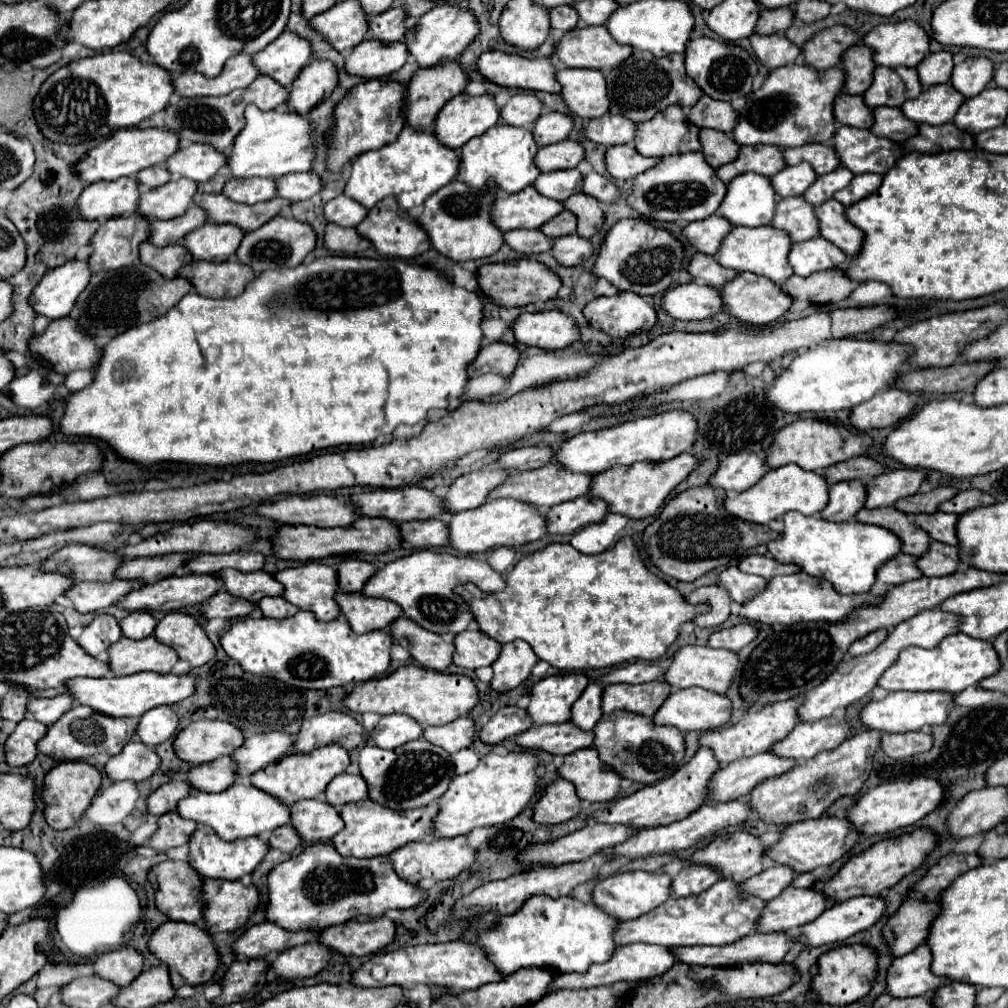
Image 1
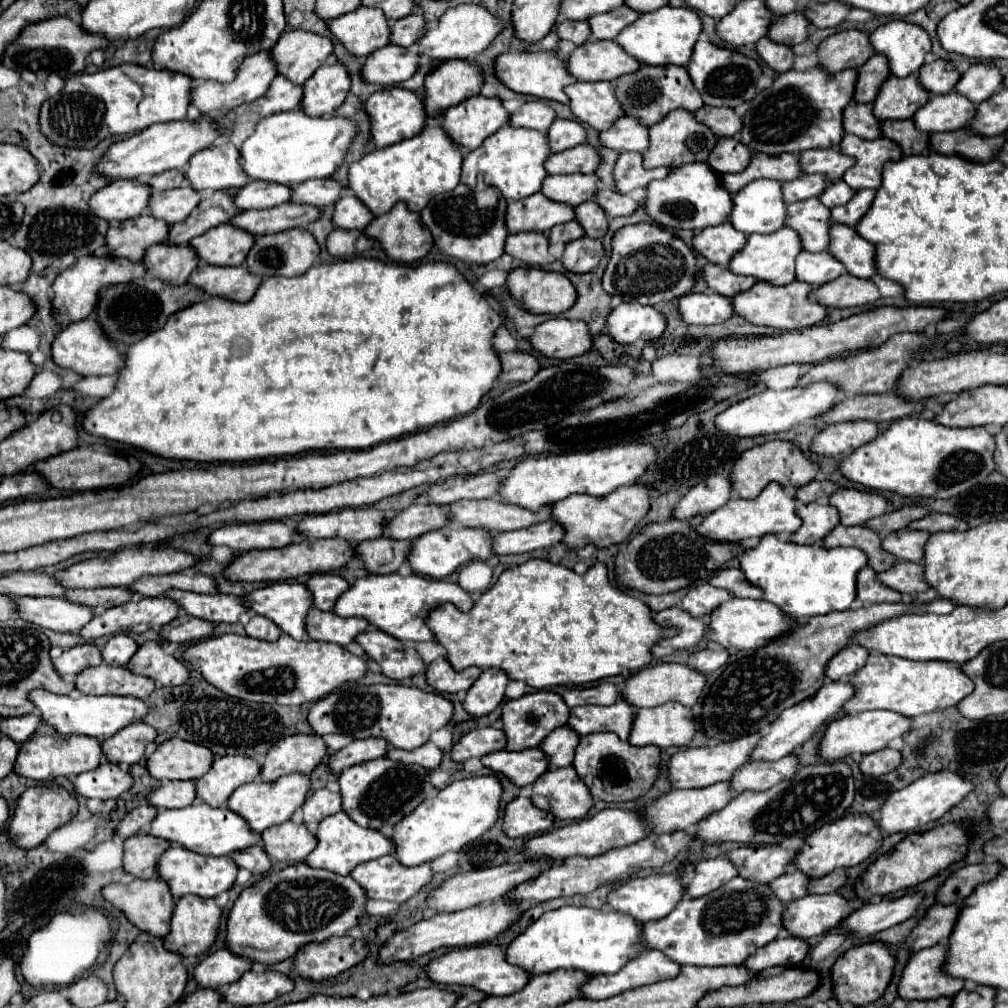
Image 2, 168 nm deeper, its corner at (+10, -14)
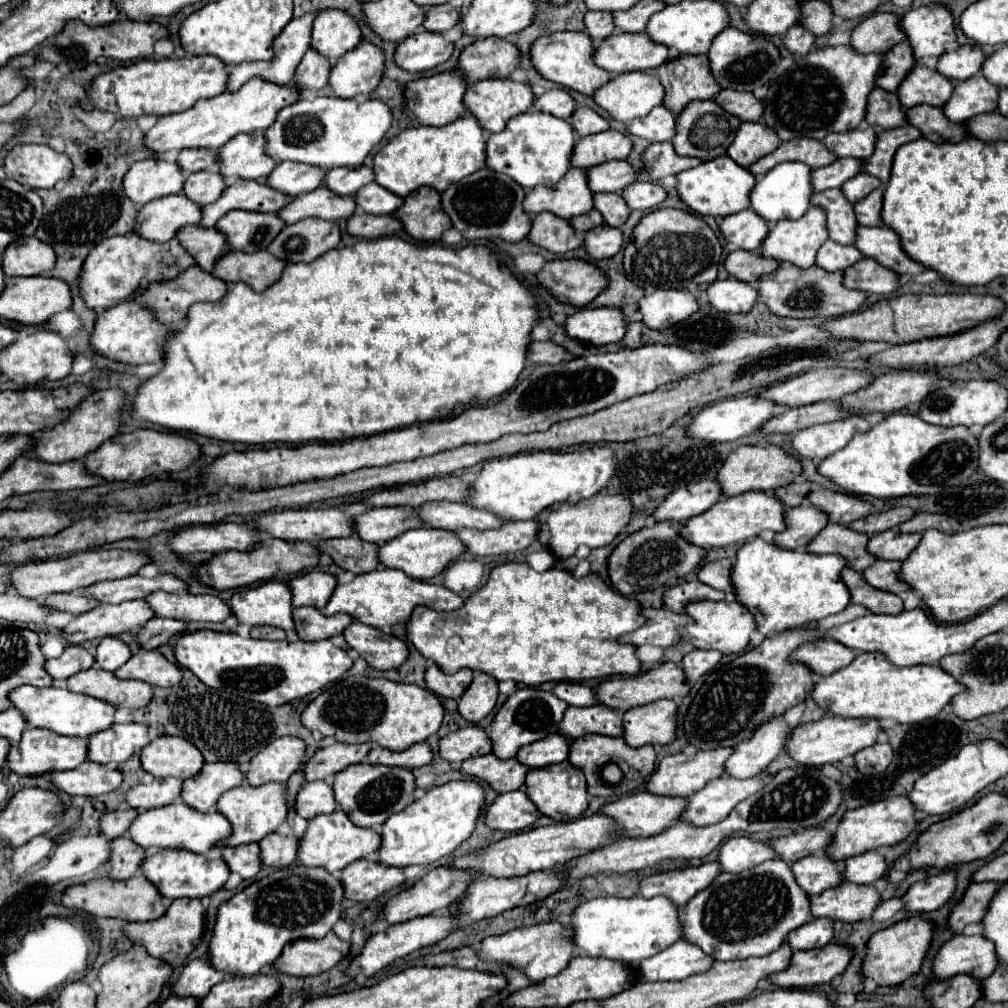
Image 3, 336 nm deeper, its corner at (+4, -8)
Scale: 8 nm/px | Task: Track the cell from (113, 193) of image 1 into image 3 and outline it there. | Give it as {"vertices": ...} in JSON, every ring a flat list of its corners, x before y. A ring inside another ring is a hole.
{"vertices":[[156,157,136,161,124,177,124,193,136,203,146,205,164,195,180,193,186,173,176,161,162,161]]}

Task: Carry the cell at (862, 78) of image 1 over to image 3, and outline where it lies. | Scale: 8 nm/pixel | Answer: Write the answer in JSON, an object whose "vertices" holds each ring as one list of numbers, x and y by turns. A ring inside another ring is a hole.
{"vertices":[[908,41,898,43,884,55,884,67,880,77,876,79,876,85,886,91,896,91,914,65,916,65,916,57,912,53,910,43]]}

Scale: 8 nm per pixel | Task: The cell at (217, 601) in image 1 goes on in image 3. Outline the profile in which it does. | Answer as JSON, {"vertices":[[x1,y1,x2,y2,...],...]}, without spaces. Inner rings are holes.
{"vertices":[[154,617,136,633,136,643,142,649,156,649,156,647,168,643,174,635,182,635,184,629,186,629,184,621]]}

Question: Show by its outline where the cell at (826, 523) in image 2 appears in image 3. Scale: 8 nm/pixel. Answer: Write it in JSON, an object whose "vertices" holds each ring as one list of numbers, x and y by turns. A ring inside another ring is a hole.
{"vertices":[[804,503,800,507,786,509,786,529,774,535,774,545,780,549,796,549,802,551,828,523,828,517,820,513,820,509]]}

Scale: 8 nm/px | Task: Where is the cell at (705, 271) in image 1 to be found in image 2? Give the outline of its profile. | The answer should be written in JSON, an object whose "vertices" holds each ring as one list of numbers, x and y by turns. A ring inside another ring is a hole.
{"vertices":[[704,265,702,269,702,277,708,283,708,289,714,293,722,293,724,297,734,297,740,291,750,289,756,281,750,277,742,277,742,275,734,275,732,271,718,267,718,265]]}

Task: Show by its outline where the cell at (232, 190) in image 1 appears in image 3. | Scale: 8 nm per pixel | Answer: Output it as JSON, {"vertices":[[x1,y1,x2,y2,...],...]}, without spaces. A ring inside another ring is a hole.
{"vertices":[[284,161,268,175,268,185,282,193,300,195,320,187,324,173,326,169,316,169,316,165,296,165,294,161]]}

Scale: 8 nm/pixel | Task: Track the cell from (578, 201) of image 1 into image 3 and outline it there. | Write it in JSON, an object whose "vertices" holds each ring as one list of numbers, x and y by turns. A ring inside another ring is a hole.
{"vertices":[[596,193,594,207,604,215,606,225,622,227,630,215,630,209,620,193]]}

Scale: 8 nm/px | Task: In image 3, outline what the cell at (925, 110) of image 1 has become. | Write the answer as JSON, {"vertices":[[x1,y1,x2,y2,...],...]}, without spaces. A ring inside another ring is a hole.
{"vertices":[[976,75,956,83,950,101,942,109,948,119,964,123,974,115,994,111,998,107,998,93,1000,89,996,85,988,83,982,75]]}

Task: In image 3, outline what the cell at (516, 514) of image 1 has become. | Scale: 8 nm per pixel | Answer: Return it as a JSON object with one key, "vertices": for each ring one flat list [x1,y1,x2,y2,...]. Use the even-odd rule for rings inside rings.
{"vertices":[[420,527,420,529,412,529,402,533,400,537,384,543,378,549,378,561,380,565,388,567,388,569,400,569,404,571,408,577,412,579,430,579,438,573,444,571,444,567,460,557,464,553,464,545,460,543,460,539,444,529,432,529,432,527]]}

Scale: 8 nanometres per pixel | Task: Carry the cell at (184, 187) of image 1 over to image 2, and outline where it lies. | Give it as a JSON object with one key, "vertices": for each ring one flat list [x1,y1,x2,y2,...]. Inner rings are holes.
{"vertices":[[178,187,168,191,154,191,148,203,148,213,170,225,182,223,200,203,202,195,192,187]]}

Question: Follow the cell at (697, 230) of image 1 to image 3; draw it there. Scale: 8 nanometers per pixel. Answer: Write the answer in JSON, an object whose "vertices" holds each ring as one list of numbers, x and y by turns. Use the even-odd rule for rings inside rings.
{"vertices":[[744,209,736,215,728,215,720,223,720,231,728,243,732,243,738,249,746,251,758,251,760,241,770,231,768,221,760,217,758,213,752,213,752,209]]}

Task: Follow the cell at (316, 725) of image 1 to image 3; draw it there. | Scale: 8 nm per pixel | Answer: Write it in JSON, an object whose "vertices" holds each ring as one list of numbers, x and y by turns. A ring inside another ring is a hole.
{"vertices":[[280,737,268,743,246,769,246,781,252,787,264,783,286,783,288,777,302,765,304,741,298,737]]}

